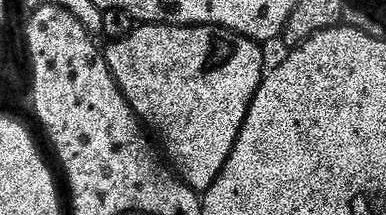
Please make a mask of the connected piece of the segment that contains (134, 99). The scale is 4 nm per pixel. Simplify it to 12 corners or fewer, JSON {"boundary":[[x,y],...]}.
{"boundary":[[219,26],[106,50],[176,177],[218,180],[266,65]]}

